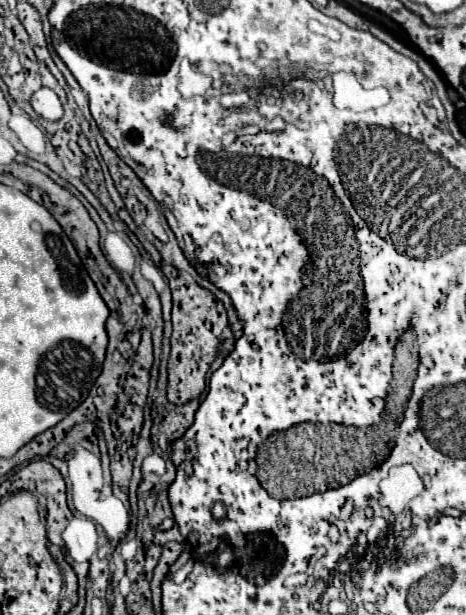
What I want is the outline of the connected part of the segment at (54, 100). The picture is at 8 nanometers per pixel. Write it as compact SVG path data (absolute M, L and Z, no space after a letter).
M39 88L31 96L31 106L45 120L59 120L63 116L61 100L59 100L59 96L51 88Z

